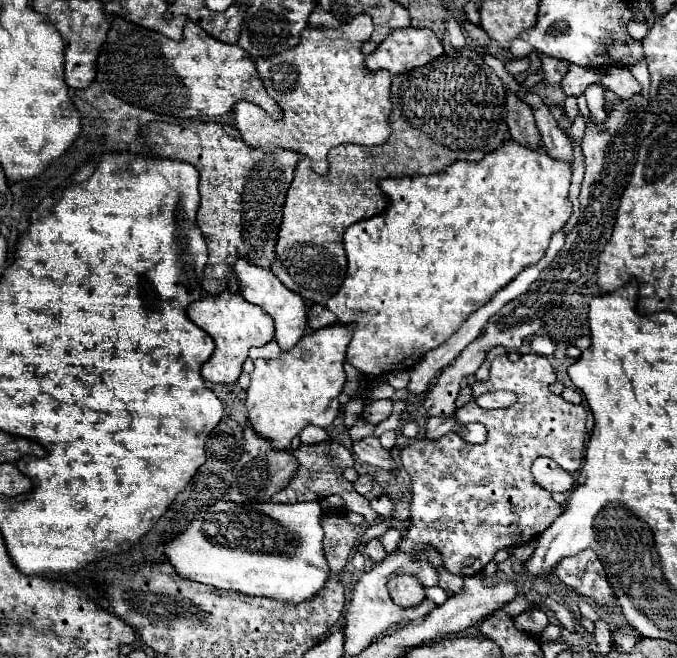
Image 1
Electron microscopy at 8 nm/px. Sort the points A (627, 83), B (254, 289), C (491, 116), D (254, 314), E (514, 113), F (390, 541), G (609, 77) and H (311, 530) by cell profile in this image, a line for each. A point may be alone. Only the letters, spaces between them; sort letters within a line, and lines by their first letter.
A G
B
C
D
E
F
H

